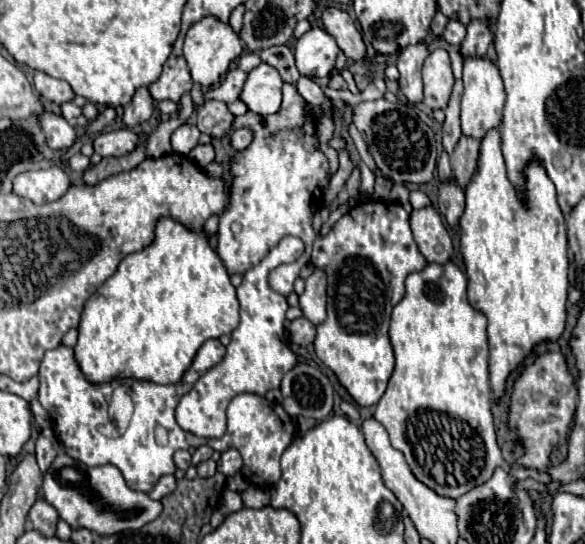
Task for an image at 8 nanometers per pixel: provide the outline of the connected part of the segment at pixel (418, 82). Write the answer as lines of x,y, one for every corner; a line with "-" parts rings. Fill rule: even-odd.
416,43
416,45
408,45
406,49
402,49
398,53
398,61
396,67
400,71
400,89
402,93
408,97
408,101
418,103
422,101
422,63
428,57
428,47
424,43

